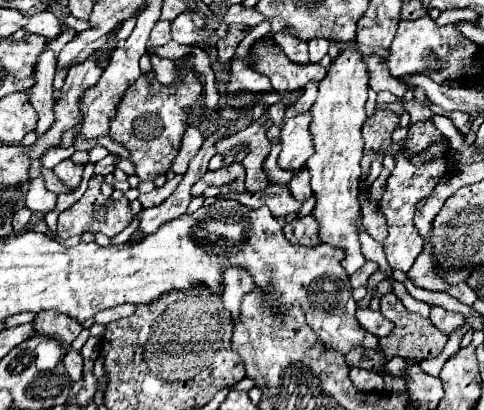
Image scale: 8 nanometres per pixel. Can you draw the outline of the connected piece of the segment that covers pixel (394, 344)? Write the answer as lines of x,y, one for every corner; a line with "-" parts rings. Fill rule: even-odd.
392,291
380,299
380,313
386,319
390,319
396,325
396,329
388,337
380,339
380,355
378,355
378,351
368,351
368,357
370,357
370,363
374,369
378,369
378,365
382,363
382,357
390,359
394,355
400,355
400,357
424,361
424,359
434,359
442,353
442,349
448,341
448,335
444,335
440,329
434,329
434,323
430,319
424,319
416,313
410,313

